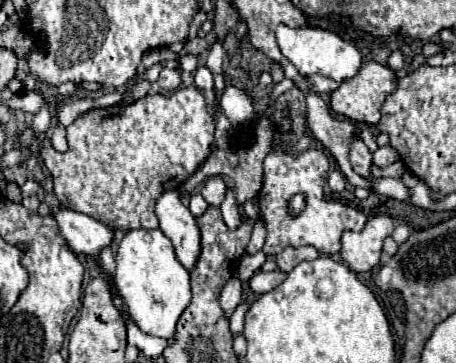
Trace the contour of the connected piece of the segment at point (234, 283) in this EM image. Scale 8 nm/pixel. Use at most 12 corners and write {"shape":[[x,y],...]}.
{"shape":[[231,277],[221,291],[221,307],[229,317],[241,303],[241,281]]}

